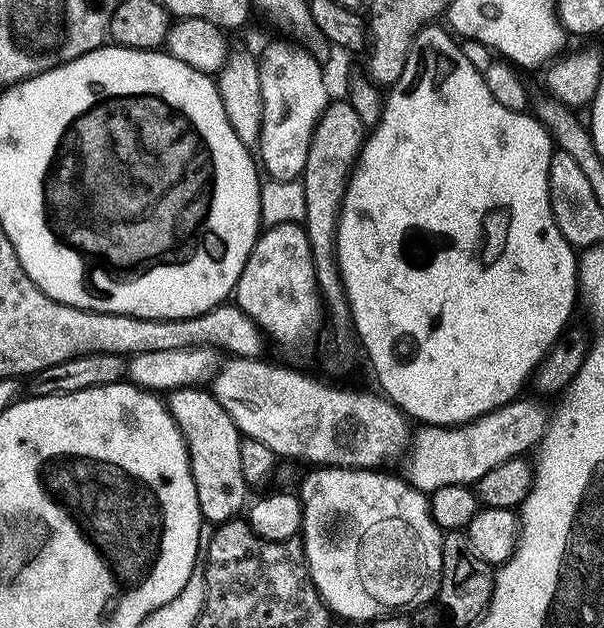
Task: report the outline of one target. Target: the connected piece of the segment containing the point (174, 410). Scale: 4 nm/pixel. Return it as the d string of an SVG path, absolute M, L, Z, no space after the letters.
M183 387L174 389L166 397L167 409L171 411L171 416L175 419L175 425L181 430L183 440L187 443L187 453L189 454L189 466L193 474L193 486L197 490L197 506L199 513L204 520L216 526L223 524L227 520L236 519L239 512L248 503L247 492L249 485L245 482L245 474L241 474L241 433L239 427L225 414L221 402L210 392L203 392L202 387Z

